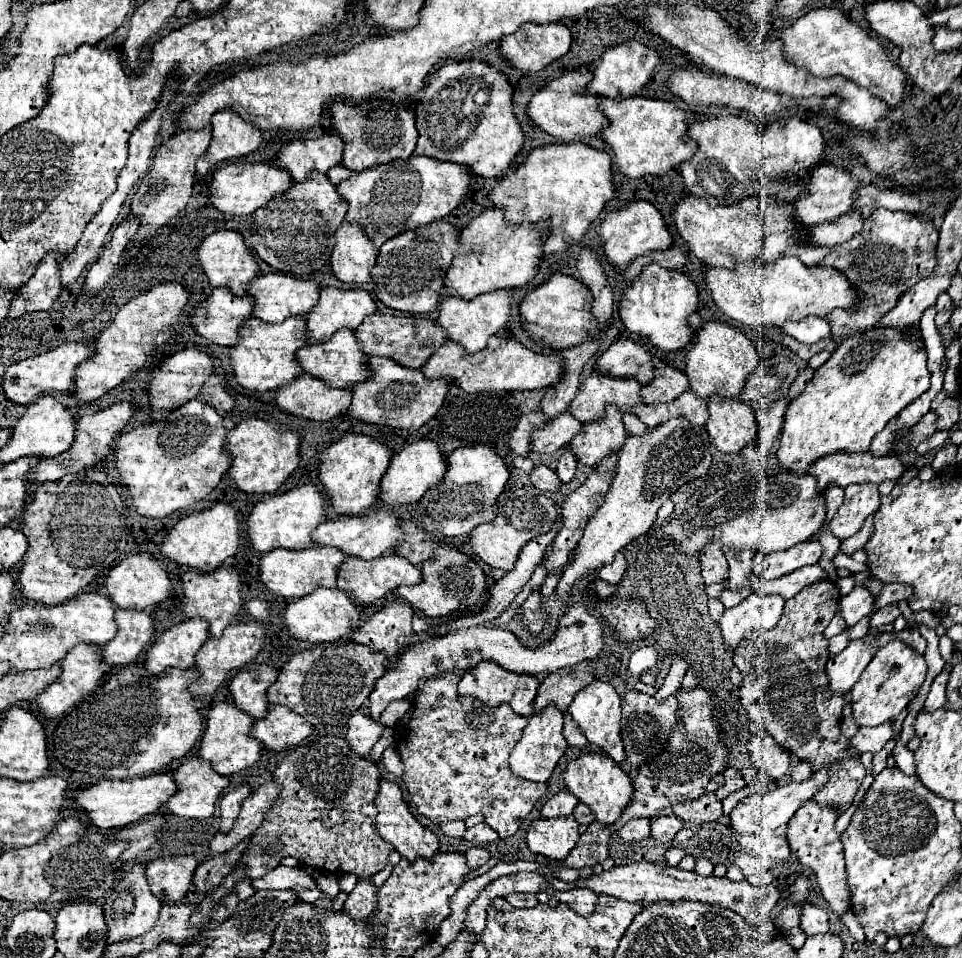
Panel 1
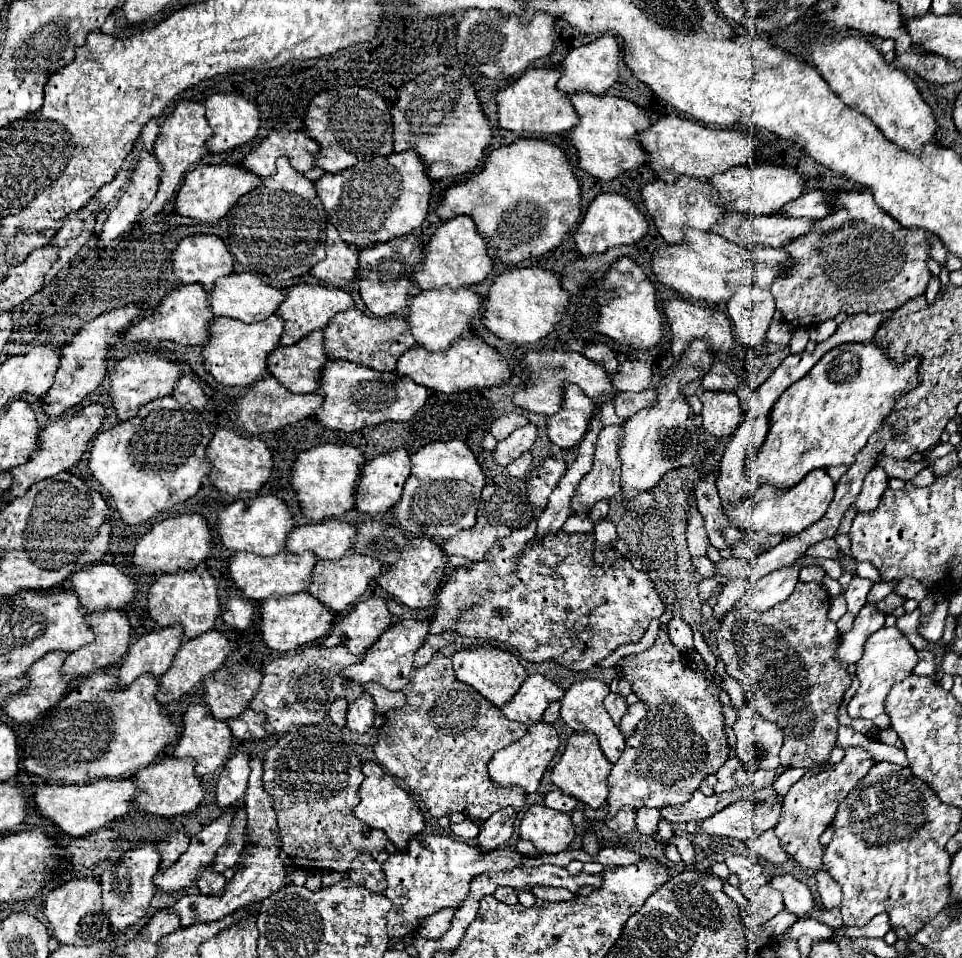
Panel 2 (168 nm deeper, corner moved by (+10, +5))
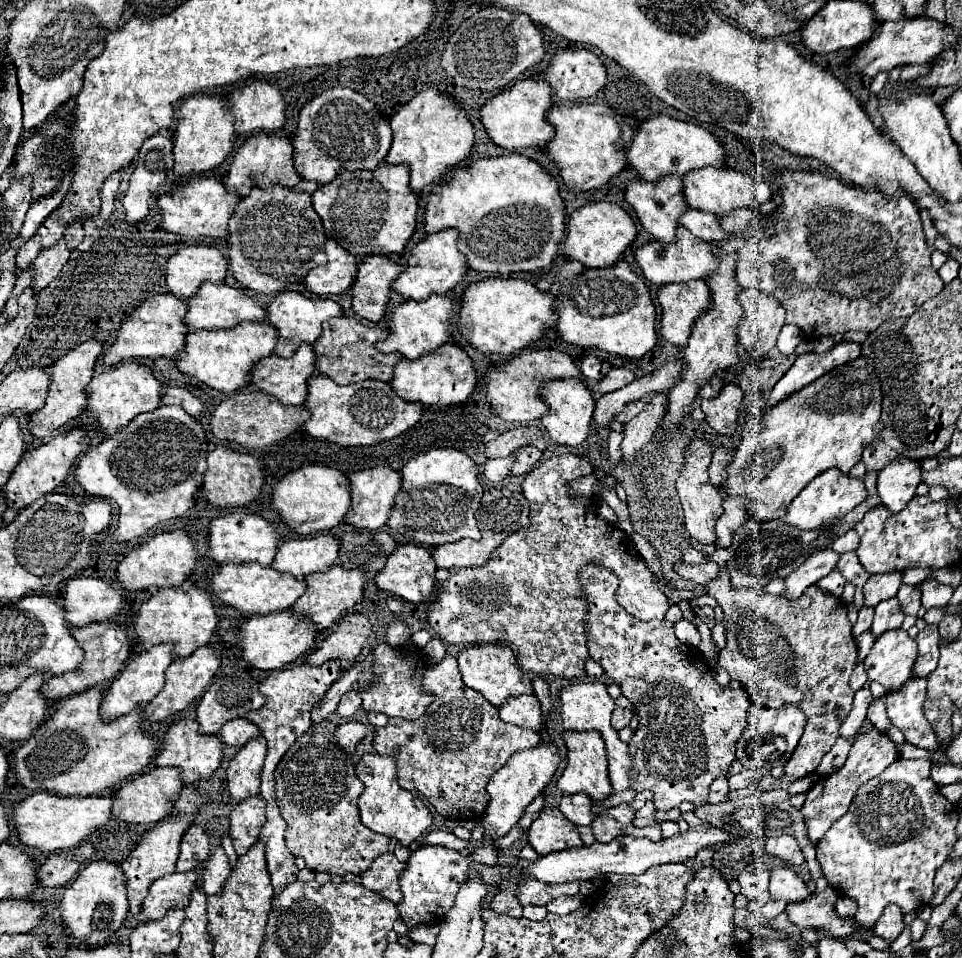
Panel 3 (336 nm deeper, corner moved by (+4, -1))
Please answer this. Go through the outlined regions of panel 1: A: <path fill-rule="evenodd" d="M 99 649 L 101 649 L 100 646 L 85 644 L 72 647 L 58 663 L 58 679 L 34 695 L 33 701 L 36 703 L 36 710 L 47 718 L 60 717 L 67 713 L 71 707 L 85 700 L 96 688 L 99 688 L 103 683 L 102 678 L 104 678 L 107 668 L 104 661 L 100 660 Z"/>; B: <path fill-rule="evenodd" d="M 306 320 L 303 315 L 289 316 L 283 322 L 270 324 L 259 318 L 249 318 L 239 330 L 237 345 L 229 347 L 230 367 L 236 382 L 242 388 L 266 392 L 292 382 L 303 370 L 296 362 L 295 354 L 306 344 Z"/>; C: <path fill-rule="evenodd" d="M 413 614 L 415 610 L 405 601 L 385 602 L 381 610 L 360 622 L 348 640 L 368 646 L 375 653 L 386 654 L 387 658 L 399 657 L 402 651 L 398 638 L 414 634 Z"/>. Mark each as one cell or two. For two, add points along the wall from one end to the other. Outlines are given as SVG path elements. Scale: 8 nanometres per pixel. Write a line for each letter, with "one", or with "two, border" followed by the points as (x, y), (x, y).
A: one
B: one
C: one

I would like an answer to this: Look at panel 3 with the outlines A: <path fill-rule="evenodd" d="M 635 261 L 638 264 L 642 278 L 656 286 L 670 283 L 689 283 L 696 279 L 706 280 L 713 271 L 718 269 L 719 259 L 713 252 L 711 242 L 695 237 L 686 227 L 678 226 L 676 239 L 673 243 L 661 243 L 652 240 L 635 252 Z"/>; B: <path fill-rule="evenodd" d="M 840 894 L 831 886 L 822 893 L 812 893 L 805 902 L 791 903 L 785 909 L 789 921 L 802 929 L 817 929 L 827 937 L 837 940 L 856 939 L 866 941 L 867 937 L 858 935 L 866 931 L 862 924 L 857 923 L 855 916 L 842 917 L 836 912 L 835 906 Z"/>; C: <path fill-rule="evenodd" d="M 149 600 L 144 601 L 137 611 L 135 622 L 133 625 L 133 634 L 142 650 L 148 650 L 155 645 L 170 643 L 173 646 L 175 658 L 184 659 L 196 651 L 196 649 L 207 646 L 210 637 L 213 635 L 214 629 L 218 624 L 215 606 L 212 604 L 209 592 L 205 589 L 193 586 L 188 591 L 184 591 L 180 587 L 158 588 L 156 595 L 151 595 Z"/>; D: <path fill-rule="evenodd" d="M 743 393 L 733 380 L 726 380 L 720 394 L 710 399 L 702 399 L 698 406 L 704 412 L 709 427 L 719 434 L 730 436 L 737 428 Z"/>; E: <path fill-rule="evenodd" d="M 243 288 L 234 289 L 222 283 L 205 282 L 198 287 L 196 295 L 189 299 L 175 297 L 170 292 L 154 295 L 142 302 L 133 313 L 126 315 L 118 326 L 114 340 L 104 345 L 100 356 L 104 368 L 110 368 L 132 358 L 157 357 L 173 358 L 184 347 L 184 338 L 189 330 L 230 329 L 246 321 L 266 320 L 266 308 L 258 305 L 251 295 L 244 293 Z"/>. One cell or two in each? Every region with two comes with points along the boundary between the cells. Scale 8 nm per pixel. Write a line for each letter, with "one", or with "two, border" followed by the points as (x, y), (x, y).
A: one
B: one
C: one
D: one
E: two, border (185, 300), (185, 312), (182, 322), (188, 330)

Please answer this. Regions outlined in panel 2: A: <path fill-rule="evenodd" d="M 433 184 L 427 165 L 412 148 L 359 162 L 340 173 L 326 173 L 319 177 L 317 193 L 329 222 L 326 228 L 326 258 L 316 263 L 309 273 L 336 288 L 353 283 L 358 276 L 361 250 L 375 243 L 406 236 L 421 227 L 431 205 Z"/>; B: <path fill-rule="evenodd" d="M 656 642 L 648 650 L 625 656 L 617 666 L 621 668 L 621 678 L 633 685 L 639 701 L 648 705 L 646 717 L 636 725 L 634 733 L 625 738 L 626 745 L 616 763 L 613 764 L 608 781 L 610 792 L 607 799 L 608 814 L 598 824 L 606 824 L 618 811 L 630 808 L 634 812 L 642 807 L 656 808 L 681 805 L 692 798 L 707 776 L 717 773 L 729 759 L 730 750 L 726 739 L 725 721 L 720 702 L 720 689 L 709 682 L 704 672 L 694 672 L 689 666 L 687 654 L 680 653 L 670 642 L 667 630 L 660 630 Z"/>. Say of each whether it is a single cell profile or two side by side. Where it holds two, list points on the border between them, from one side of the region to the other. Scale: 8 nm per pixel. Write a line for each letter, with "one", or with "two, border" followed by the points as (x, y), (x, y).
A: two, border (329, 224), (333, 226), (344, 240), (355, 245), (360, 250)
B: one

